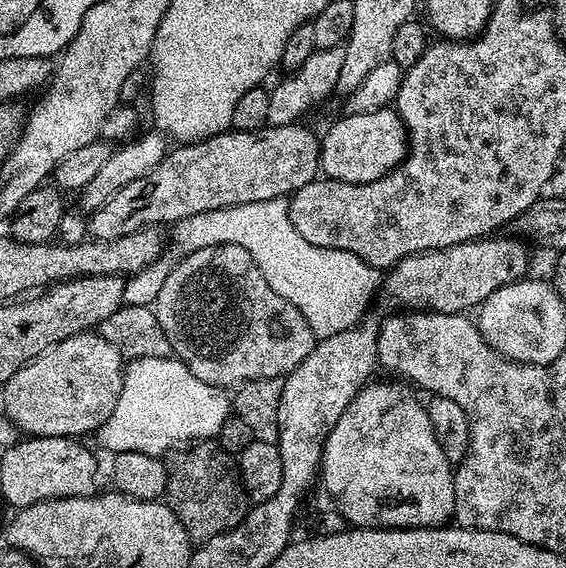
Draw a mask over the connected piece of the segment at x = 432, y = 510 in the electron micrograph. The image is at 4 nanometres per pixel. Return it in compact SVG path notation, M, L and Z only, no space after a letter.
M373 380L358 390L346 411L339 416L338 422L326 436L325 447L322 449L319 482L325 485L326 492L333 497L332 505L345 518L350 527L367 530L428 530L431 526L444 526L453 518L453 509L455 508L454 467L447 460L447 456L443 456L443 448L439 444L439 440L435 440L435 432L431 428L426 403L420 402L415 395L409 394L408 388L410 389L410 387L404 381L393 381L397 382Z

